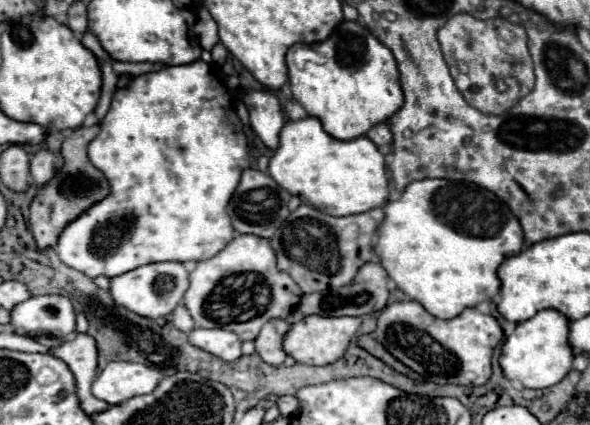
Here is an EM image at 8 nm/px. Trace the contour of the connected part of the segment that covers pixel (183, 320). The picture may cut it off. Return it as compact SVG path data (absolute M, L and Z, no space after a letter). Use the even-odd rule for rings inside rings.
M178 306L174 312L174 326L180 330L180 332L192 332L194 328L196 328L196 324L194 324L194 320L190 318L190 314L188 314L188 310L184 308L184 306Z

